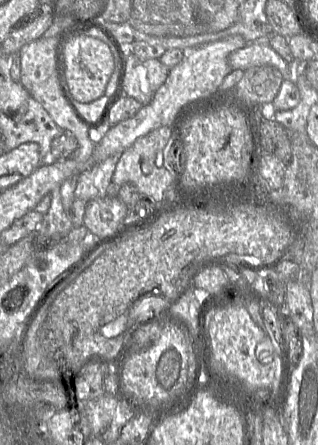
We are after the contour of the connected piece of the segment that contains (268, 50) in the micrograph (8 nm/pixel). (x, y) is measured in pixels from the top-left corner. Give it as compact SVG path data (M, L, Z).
M267 41L246 42L245 45L228 57L231 69L245 72L249 68L272 66L278 69L283 78L289 79L290 65Z

